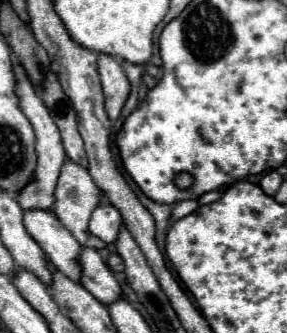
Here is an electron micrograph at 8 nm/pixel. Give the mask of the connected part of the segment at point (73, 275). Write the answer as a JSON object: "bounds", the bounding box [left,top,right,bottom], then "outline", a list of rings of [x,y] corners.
{"bounds":[23,210,81,282],"outline":[[[29,210],[25,212],[23,218],[25,218],[27,232],[43,248],[49,262],[69,280],[79,282],[81,244],[75,240],[75,236],[59,222],[59,218],[53,212]]]}

